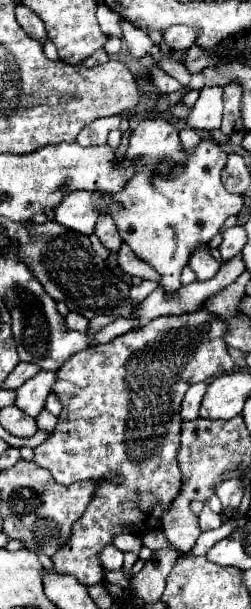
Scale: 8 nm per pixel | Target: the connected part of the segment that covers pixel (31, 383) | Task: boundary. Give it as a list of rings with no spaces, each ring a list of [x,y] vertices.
[[[40,371],[32,379],[28,379],[18,391],[16,391],[16,407],[20,407],[30,417],[38,417],[44,409],[46,397],[50,395],[52,381],[56,379],[54,371]]]

